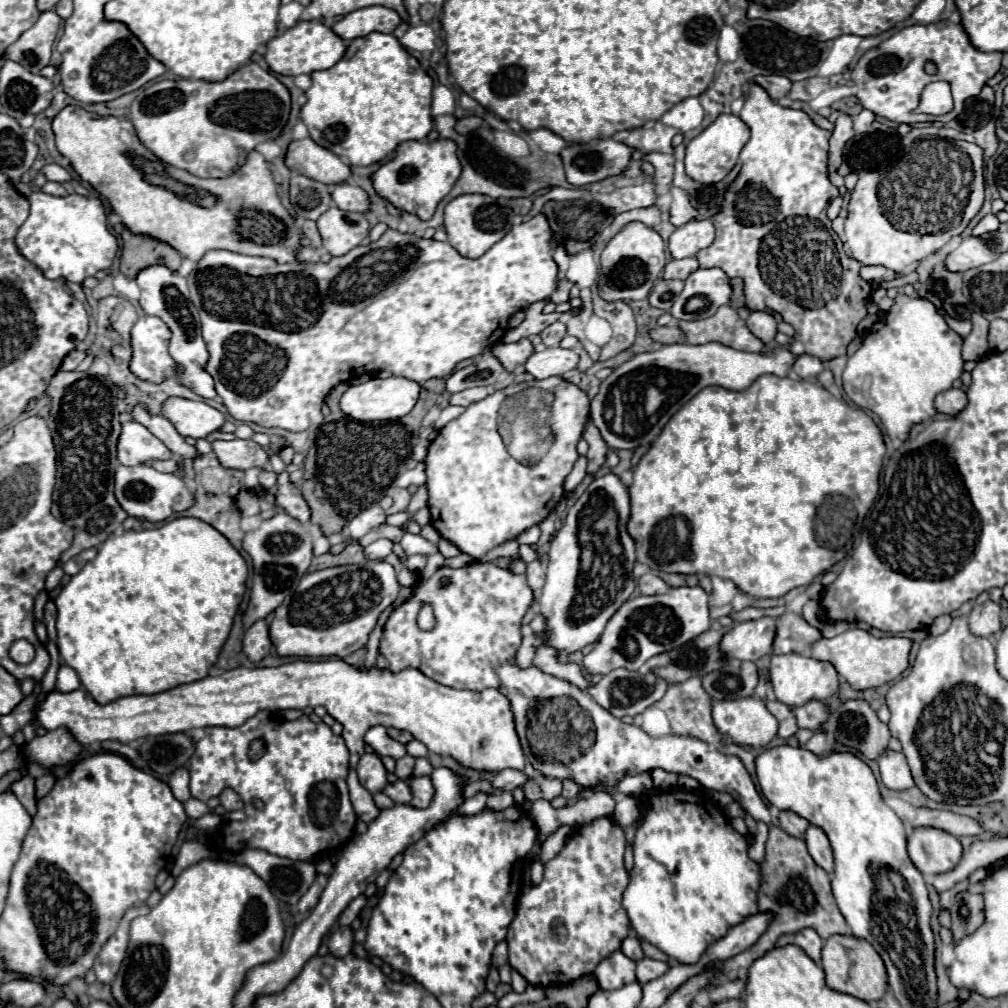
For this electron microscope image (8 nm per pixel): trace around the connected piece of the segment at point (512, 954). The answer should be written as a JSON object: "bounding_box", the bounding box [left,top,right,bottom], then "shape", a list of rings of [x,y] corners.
{"bounding_box":[508,818,630,986],"shape":[[[598,818],[578,828],[556,858],[546,862],[540,884],[530,884],[518,900],[518,912],[508,928],[508,964],[534,986],[554,986],[578,980],[596,970],[600,960],[620,950],[622,940],[630,934],[630,920],[622,906],[622,892],[628,886],[624,868],[624,832],[612,818]]]}

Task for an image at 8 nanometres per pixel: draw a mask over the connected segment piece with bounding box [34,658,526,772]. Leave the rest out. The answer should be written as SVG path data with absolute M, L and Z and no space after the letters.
M296 660L278 668L234 668L220 676L208 676L190 684L152 696L126 696L100 706L82 690L52 690L34 706L38 722L48 730L66 728L80 746L94 742L118 740L134 742L144 736L186 732L206 726L240 726L260 710L278 712L286 708L324 706L328 714L344 726L344 740L350 750L350 766L354 768L364 754L364 734L368 728L382 724L410 732L430 752L452 756L460 766L478 772L500 772L504 768L524 770L526 758L514 730L510 702L492 688L482 692L454 690L434 682L420 670L408 668L398 674L360 670L342 660Z

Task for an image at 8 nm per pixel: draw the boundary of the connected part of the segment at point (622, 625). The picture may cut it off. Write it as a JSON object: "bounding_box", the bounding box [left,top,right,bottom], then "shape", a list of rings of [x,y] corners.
{"bounding_box":[584,586,708,674],"shape":[[[700,586],[670,588],[666,594],[630,598],[608,620],[600,642],[584,658],[584,670],[588,674],[608,674],[614,668],[638,670],[652,656],[680,648],[708,628],[708,594]]]}

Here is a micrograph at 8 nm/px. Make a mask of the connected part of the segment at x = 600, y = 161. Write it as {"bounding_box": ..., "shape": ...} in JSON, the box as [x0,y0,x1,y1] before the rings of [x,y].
{"bounding_box":[560,138,634,186],"shape":[[[606,138],[588,144],[572,144],[564,148],[560,156],[564,160],[566,180],[574,186],[586,186],[628,170],[632,152],[634,148],[628,148],[628,144]]]}

